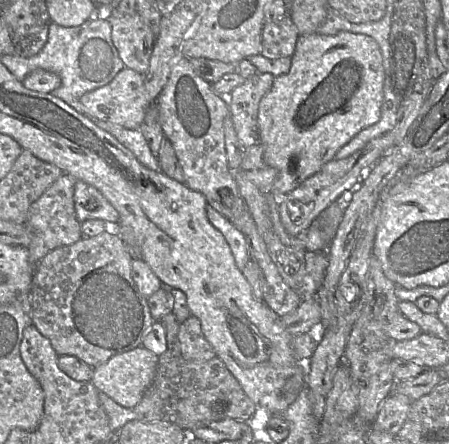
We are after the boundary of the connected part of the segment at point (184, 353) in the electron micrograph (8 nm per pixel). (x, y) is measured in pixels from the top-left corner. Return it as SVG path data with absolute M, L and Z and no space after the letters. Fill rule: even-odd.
M190 315L180 323L178 339L180 356L185 360L206 361L216 353L203 335L201 323L196 316Z

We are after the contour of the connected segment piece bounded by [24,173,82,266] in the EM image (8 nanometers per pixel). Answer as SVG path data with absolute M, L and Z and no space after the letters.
M62 173L29 208L24 224L31 232L31 242L27 250L30 262L34 266L51 250L71 245L82 238L81 223L76 218L73 200L75 181Z

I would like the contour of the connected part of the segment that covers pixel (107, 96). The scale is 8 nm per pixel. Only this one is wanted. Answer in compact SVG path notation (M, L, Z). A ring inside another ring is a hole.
M126 67L105 86L82 95L80 102L88 115L126 129L139 129L147 110L152 105L147 100L144 75Z

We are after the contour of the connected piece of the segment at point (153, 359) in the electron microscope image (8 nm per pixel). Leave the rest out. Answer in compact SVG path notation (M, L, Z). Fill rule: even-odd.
M143 346L111 357L106 363L93 369L92 384L117 404L133 409L152 384L159 357Z

